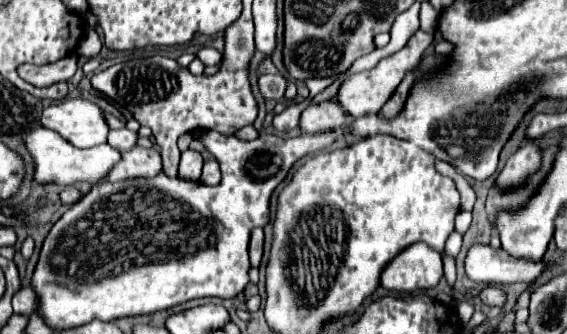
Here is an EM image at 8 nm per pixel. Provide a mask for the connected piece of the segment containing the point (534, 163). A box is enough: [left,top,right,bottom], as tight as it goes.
[496,144,540,188]

